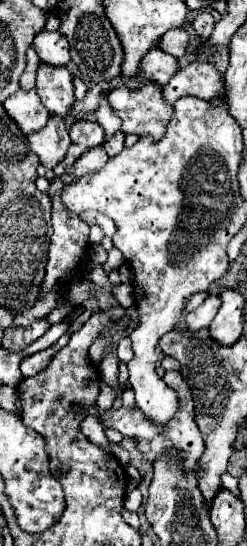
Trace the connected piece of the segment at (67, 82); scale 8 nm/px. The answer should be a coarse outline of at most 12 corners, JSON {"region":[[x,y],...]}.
{"region":[[39,66],[37,92],[51,114],[77,100],[67,68]]}

